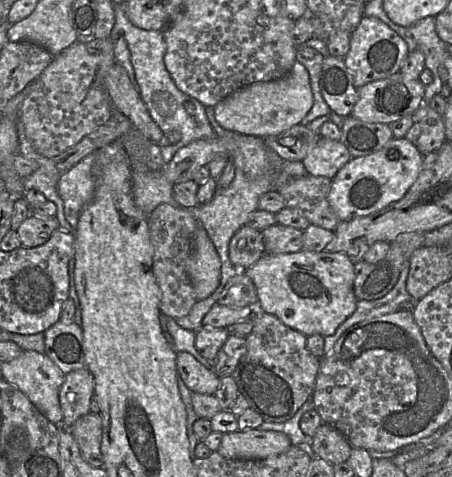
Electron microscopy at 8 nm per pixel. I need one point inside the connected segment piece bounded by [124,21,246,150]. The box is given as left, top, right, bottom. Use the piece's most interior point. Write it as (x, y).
(164, 101)

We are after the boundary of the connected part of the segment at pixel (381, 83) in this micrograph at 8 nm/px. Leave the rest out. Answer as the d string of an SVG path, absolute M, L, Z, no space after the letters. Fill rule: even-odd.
M400 72L357 89L358 100L351 116L369 123L391 124L404 116L413 115L423 104L425 86L419 79L406 79Z

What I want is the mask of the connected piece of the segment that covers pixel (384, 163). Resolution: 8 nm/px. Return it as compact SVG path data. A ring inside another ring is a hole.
M393 138L381 150L351 158L332 179L328 201L340 221L365 217L401 200L423 169L424 156L406 138Z

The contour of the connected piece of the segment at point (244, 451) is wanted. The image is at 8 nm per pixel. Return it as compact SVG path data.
M257 428L223 434L218 453L230 459L265 459L279 455L291 446L285 433Z

